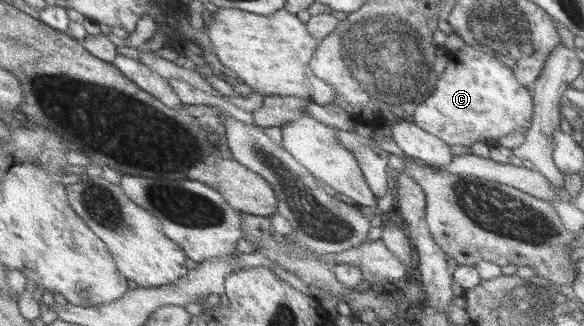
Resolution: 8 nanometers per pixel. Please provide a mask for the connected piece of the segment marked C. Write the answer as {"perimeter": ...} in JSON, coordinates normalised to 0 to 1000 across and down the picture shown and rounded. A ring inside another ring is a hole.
{"perimeter":[[[796,135],[784,153],[765,156],[767,196],[762,215],[753,224],[745,282],[724,319],[712,328],[711,350],[702,362],[707,377],[717,383],[731,405],[753,420],[772,448],[810,448],[820,433],[836,445],[849,445],[854,423],[872,417],[890,393],[901,402],[911,383],[914,353],[914,313],[908,267],[892,258],[885,245],[884,221],[860,193],[851,175],[825,156],[822,141]]]}

